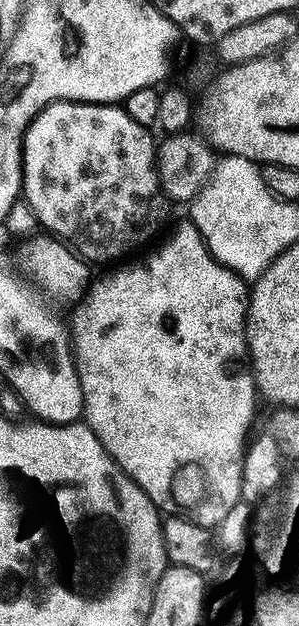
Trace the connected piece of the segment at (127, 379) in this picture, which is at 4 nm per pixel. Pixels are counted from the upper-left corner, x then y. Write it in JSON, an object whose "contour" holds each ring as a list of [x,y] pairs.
{"contour":[[[189,219],[183,221],[183,225],[176,226],[175,229],[171,231],[170,238],[168,238],[167,241],[155,251],[155,253],[147,255],[146,262],[138,261],[135,265],[123,264],[121,267],[114,267],[109,271],[106,271],[111,271],[111,273],[104,274],[99,281],[97,278],[97,280],[95,280],[93,284],[87,288],[86,292],[82,294],[77,304],[73,306],[72,312],[74,312],[74,318],[71,319],[70,325],[68,321],[68,336],[72,346],[72,352],[74,354],[74,366],[78,372],[80,387],[82,388],[84,424],[87,425],[92,432],[94,432],[96,439],[100,439],[100,443],[104,447],[104,451],[110,457],[110,460],[114,462],[115,466],[117,466],[117,468],[121,470],[125,476],[129,477],[131,481],[135,481],[135,483],[137,483],[137,485],[145,491],[151,503],[153,503],[154,506],[156,506],[156,508],[158,508],[158,510],[163,514],[172,517],[183,517],[192,523],[203,525],[203,527],[208,530],[213,530],[220,523],[220,519],[224,519],[224,515],[228,515],[228,511],[232,511],[232,507],[236,507],[240,503],[242,495],[242,458],[246,455],[248,438],[251,436],[250,424],[254,421],[254,397],[256,398],[256,386],[254,383],[254,375],[250,368],[248,350],[246,347],[246,307],[248,304],[248,285],[241,277],[235,276],[233,272],[226,270],[221,264],[214,261],[211,254],[207,252],[206,244],[199,235],[198,229],[195,228],[193,221]]]}

